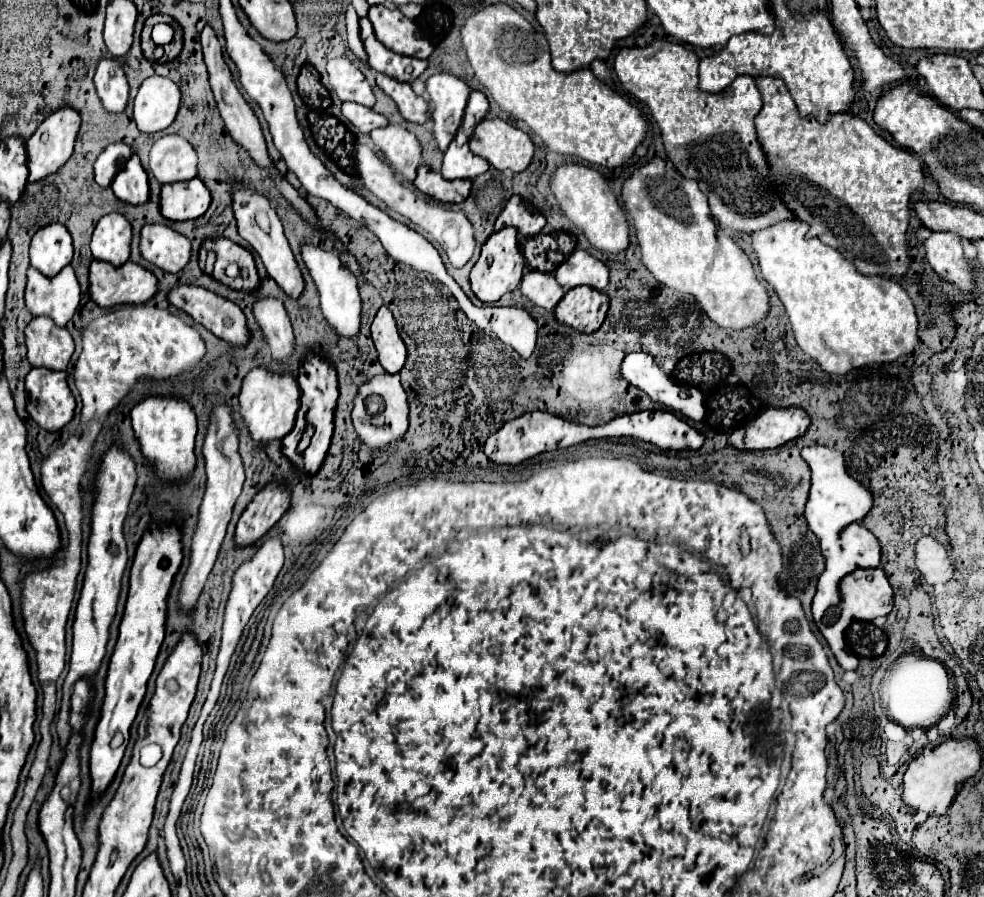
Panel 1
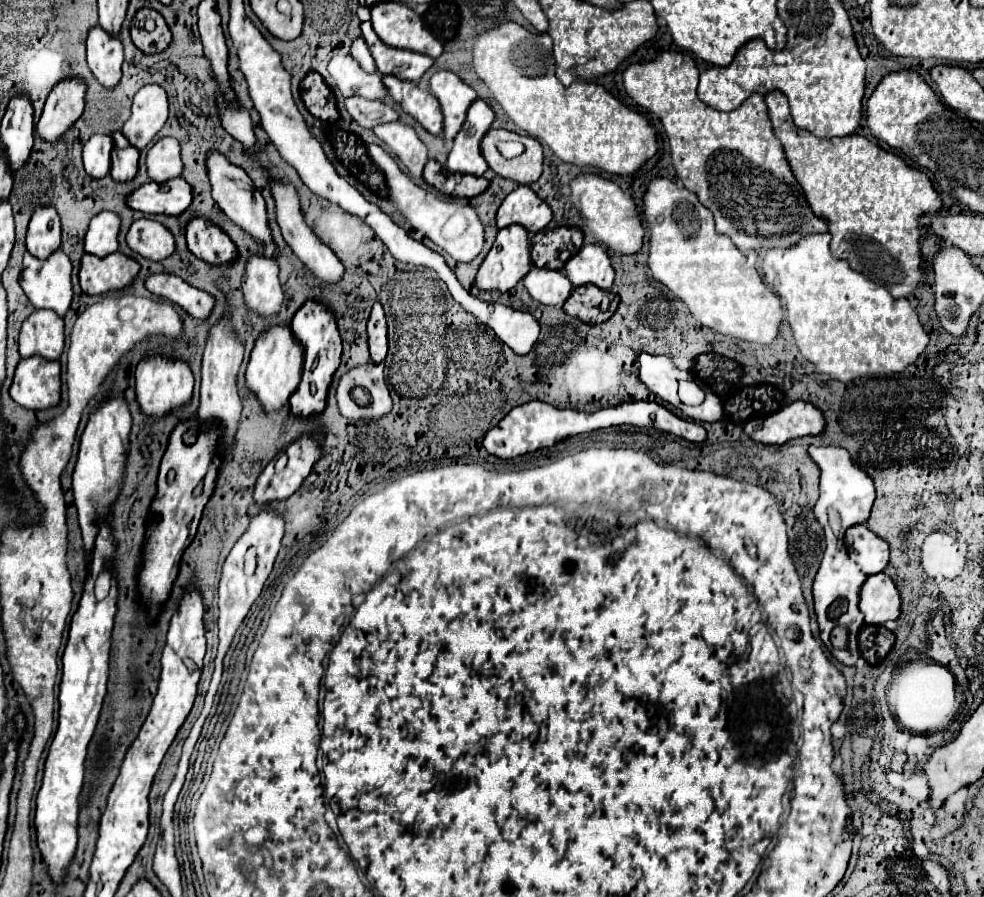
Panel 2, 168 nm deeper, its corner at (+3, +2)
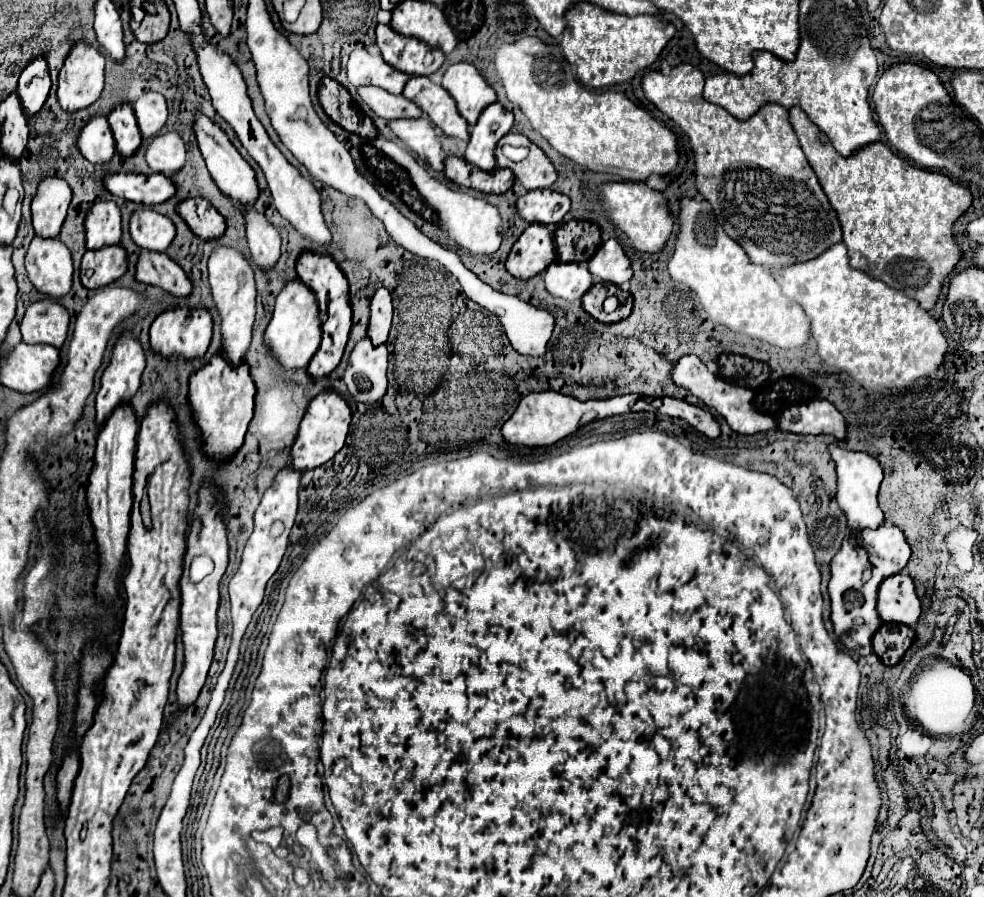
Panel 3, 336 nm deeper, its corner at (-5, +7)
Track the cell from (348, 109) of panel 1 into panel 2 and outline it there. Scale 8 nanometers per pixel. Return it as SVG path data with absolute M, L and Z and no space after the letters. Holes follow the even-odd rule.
M351 96L345 100L345 106L347 106L347 112L353 116L353 120L365 128L375 128L379 124L393 122L399 118L399 114L381 100L367 100L361 96Z

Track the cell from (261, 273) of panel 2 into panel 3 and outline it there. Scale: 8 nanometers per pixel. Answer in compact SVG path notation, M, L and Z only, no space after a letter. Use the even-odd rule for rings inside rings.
M251 205L245 207L245 211L247 211L245 219L247 219L247 241L249 241L249 249L251 249L251 261L261 271L271 271L281 257L281 237L277 233L277 229L263 215L253 211Z

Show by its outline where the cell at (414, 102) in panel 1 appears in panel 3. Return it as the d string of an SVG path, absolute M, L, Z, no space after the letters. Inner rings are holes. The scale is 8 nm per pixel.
M411 77L405 83L403 95L421 107L423 113L449 137L459 137L467 141L467 121L459 115L453 97L441 87L431 83L427 77Z

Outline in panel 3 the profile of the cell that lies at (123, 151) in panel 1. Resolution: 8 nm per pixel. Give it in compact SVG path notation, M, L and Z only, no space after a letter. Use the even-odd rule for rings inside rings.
M93 117L79 135L79 151L91 163L107 163L115 155L113 131L105 117Z

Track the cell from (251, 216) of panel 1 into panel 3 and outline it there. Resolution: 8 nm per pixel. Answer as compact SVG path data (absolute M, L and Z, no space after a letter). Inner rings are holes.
M203 115L195 117L195 133L197 133L197 143L199 143L199 149L201 149L203 159L207 163L207 169L209 169L213 181L217 183L217 187L221 189L221 193L227 195L237 205L255 203L259 199L259 187L257 187L257 181L255 181L255 171L239 155L239 151L233 147L229 137L211 119L207 119Z

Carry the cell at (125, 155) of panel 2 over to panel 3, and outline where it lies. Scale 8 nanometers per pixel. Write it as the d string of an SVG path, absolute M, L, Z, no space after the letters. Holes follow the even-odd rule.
M117 105L117 109L109 113L109 125L115 137L117 151L123 157L133 157L141 147L141 133L131 105Z

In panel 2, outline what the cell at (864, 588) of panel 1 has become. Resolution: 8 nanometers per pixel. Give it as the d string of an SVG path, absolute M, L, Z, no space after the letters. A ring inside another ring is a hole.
M879 572L869 576L861 588L859 608L867 624L883 624L901 616L901 596L893 580Z

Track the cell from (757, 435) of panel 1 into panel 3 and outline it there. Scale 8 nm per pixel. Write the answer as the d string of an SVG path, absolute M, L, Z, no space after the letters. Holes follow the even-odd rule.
M815 399L805 405L793 405L777 415L777 429L797 435L833 435L835 439L845 437L845 419L833 403Z

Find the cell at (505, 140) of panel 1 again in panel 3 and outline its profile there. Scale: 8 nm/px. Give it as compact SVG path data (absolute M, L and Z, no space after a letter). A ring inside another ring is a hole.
M509 131L499 143L497 143L497 165L501 169L511 169L513 175L523 183L523 187L527 191L531 189L543 189L543 187L549 187L555 179L557 179L557 171L553 167L553 163L547 159L547 155L543 153L543 149L539 145L535 145L533 141L529 141L525 135L521 133L513 133ZM501 145L525 145L531 149L529 157L523 159L521 163L513 163L509 161L503 153L501 153Z

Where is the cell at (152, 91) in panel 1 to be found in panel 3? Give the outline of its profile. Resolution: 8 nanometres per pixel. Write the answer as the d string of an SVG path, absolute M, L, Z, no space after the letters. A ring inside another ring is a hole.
M145 93L143 97L139 97L139 101L133 103L133 111L137 117L137 125L141 129L141 135L145 139L155 137L163 125L167 123L167 101L161 93Z

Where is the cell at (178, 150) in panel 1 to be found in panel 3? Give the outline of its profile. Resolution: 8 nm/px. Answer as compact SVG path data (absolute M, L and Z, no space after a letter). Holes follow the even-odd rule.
M165 133L157 135L151 145L147 147L147 163L155 173L173 175L185 165L185 143L177 133Z

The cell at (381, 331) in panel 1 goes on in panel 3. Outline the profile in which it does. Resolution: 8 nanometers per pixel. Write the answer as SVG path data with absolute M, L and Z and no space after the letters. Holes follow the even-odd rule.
M381 287L375 291L371 299L371 317L367 327L367 335L373 345L387 343L387 335L391 329L391 315L393 315L391 293L385 287Z

